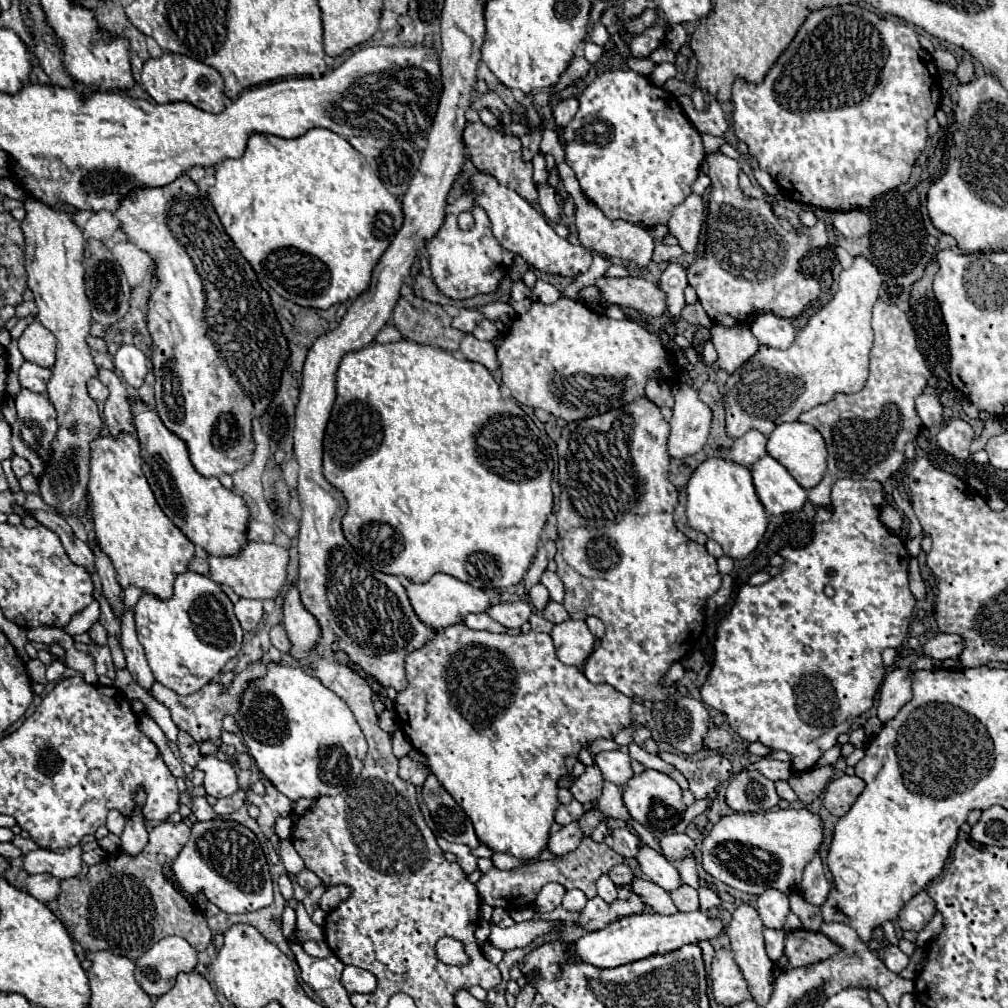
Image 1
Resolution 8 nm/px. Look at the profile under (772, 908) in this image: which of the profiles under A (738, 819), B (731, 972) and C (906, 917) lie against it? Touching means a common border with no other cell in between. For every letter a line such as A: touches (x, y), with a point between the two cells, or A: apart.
A: touches (772, 888)
B: apart
C: apart

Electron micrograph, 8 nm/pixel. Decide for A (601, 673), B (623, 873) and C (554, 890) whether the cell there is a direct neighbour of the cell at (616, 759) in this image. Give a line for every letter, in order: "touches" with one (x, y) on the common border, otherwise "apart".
A: apart
B: apart
C: apart

